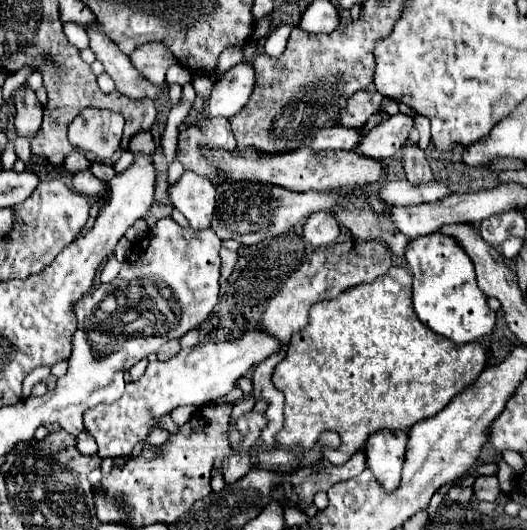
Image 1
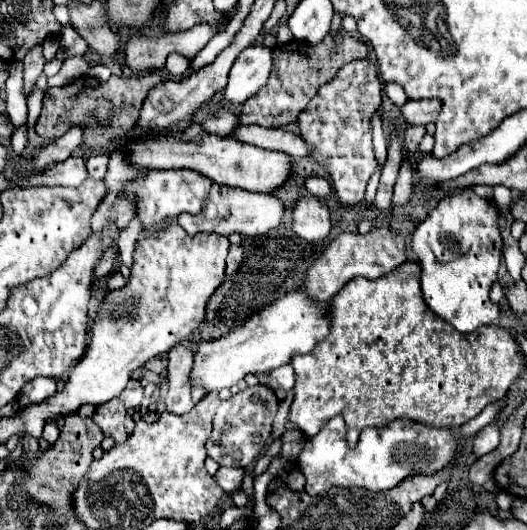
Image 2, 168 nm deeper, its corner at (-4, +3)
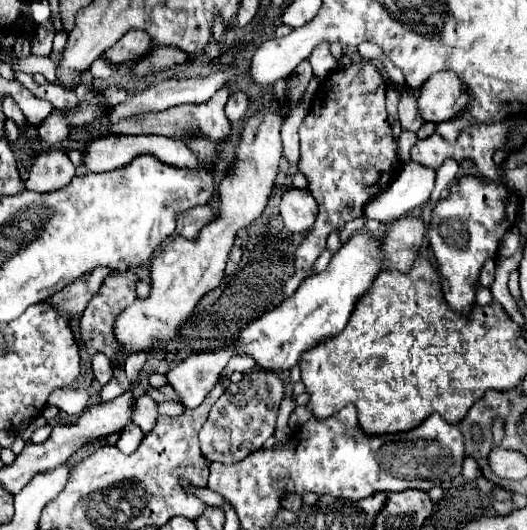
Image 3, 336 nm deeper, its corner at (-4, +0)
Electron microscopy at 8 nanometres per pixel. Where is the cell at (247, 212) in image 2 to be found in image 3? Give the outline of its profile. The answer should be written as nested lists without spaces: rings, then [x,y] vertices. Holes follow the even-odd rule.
[[[209,205],[193,207],[177,217],[177,233],[185,239],[193,239],[193,237],[197,237],[201,227],[205,227],[205,223],[215,219],[215,215],[217,215],[217,211],[213,211]]]

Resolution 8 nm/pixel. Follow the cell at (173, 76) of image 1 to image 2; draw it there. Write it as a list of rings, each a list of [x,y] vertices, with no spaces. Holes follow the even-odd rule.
[[[171,54],[171,56],[169,56],[169,66],[167,66],[169,74],[181,76],[187,68],[189,68],[189,60],[187,60],[185,56],[179,56],[179,54]]]

